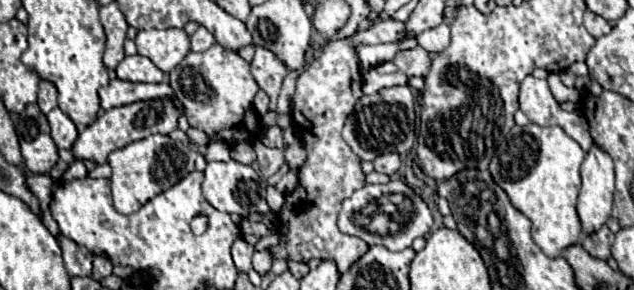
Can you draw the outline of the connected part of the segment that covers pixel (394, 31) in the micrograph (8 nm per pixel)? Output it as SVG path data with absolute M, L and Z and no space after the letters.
M389 19L379 21L373 29L357 33L353 37L329 41L323 47L323 53L303 71L297 79L297 91L293 95L293 123L299 139L307 147L307 161L299 169L299 185L297 189L285 197L283 209L277 213L277 219L289 229L285 243L271 247L273 255L307 263L309 259L333 259L337 269L347 271L369 247L359 237L343 235L337 229L337 213L341 209L341 201L349 197L355 189L365 185L365 175L359 165L359 157L349 149L349 145L341 139L341 129L347 115L353 111L355 103L363 97L361 83L363 77L359 73L355 45L377 45L377 43L393 43L407 39L405 25L401 21Z

